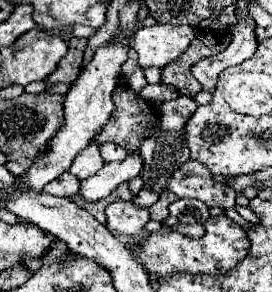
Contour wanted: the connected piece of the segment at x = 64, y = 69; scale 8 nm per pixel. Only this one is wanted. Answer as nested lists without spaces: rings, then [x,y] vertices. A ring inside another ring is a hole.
[[[75,36],[71,40],[67,40],[69,52],[65,54],[65,58],[59,60],[57,70],[53,74],[49,74],[45,78],[45,82],[49,82],[49,84],[59,84],[59,82],[69,84],[69,82],[77,80],[79,66],[81,66],[81,60],[83,60],[83,50],[87,46],[85,42],[87,42],[85,38],[75,38]]]

